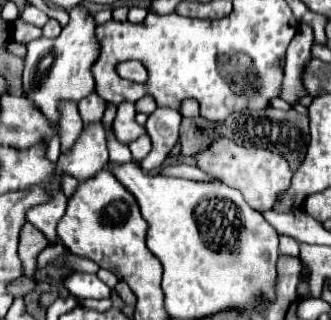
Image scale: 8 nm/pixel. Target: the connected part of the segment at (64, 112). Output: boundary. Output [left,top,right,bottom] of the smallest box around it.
[59,102,83,154]

